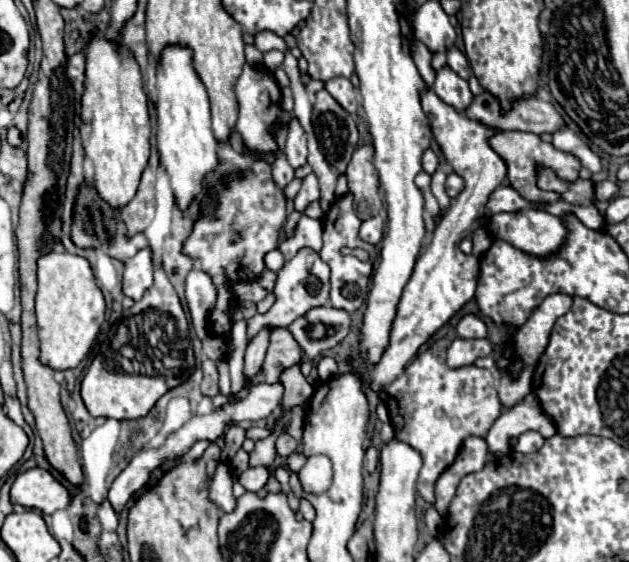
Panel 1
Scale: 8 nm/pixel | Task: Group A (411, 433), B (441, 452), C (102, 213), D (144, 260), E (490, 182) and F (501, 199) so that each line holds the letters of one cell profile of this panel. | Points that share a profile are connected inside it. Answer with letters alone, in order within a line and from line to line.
A B
C
D
E
F

